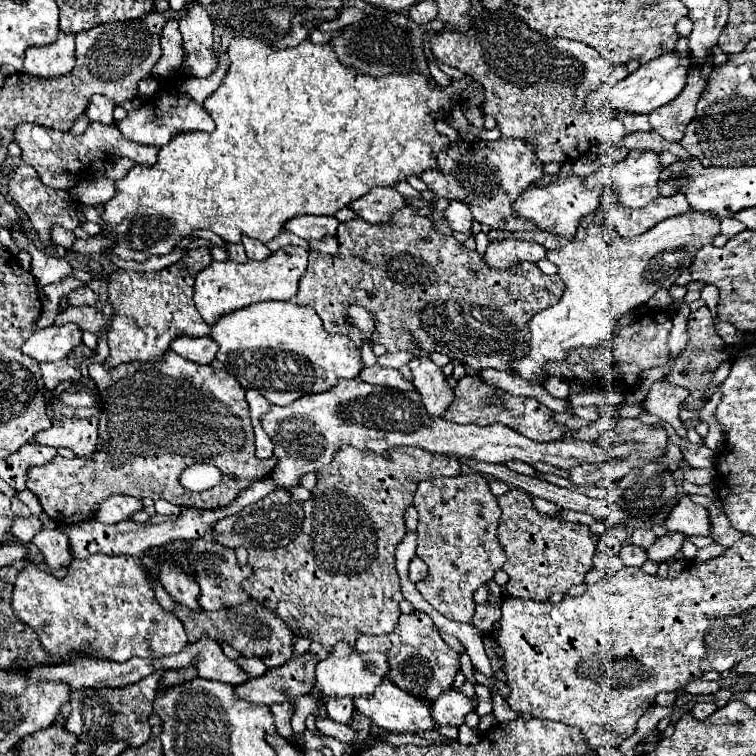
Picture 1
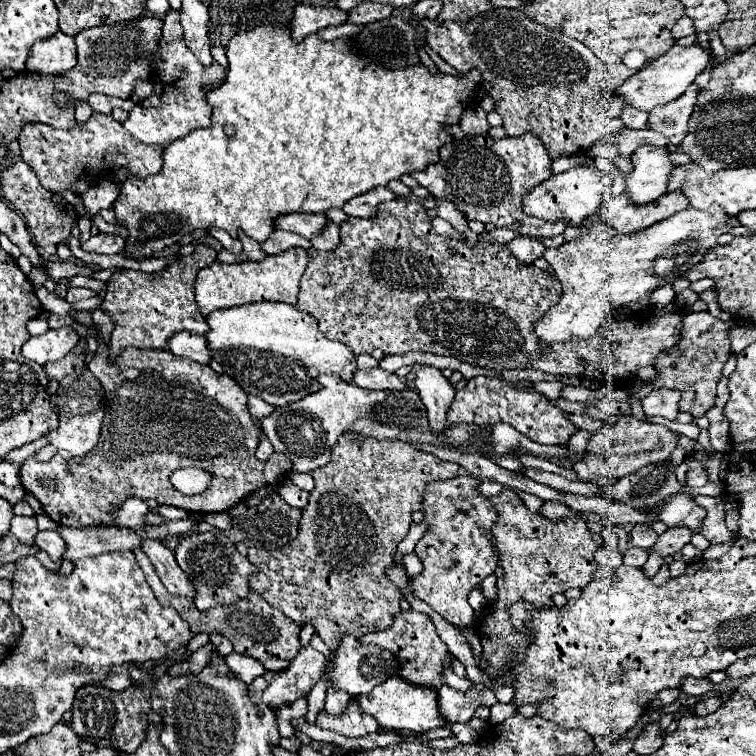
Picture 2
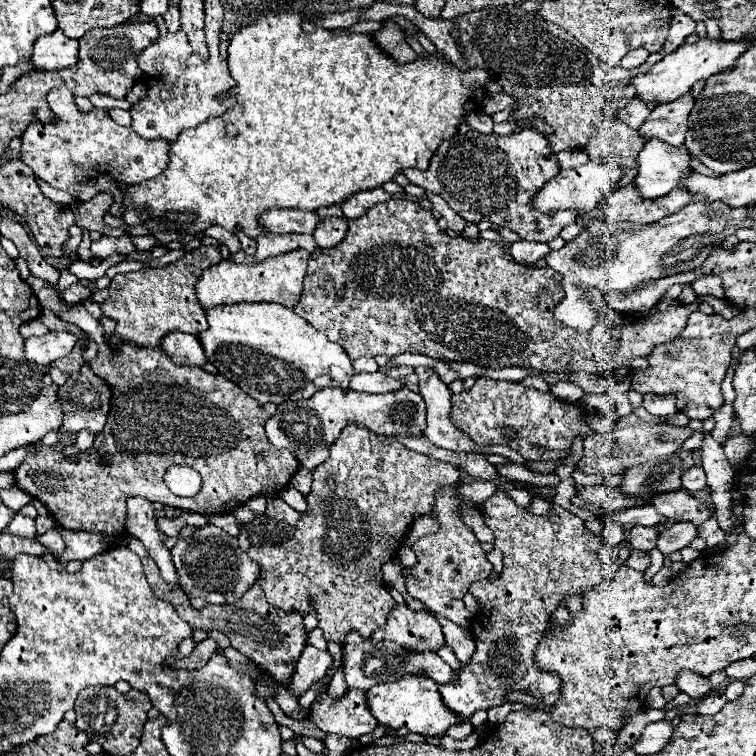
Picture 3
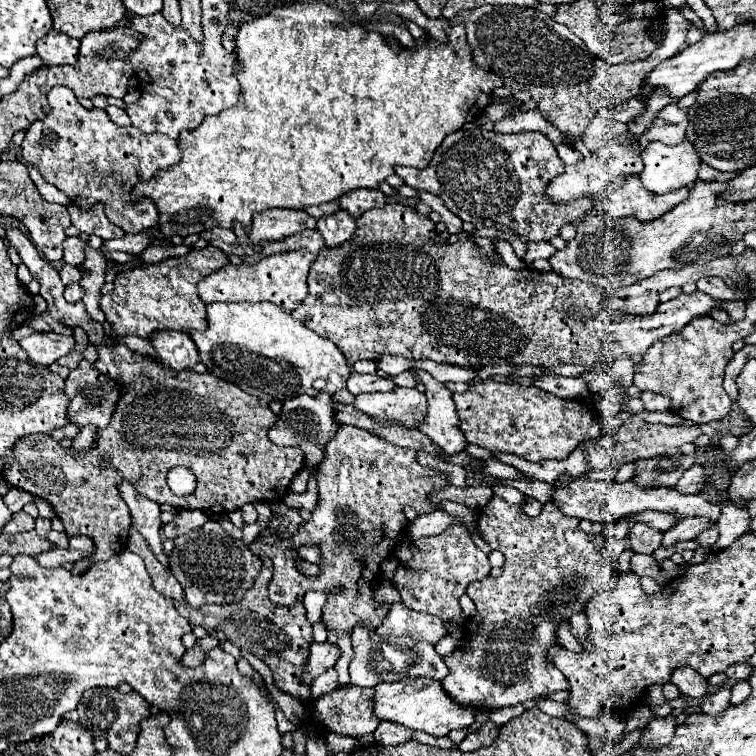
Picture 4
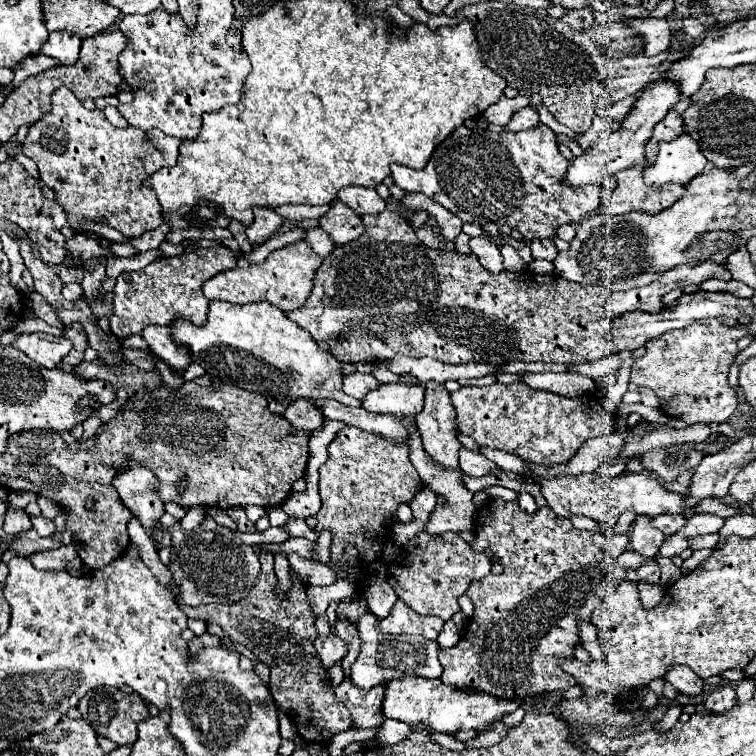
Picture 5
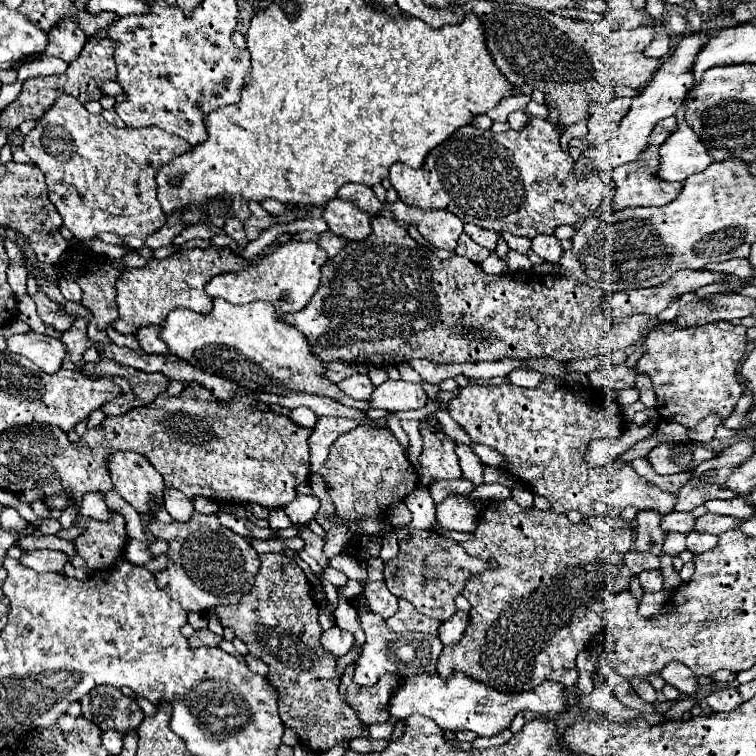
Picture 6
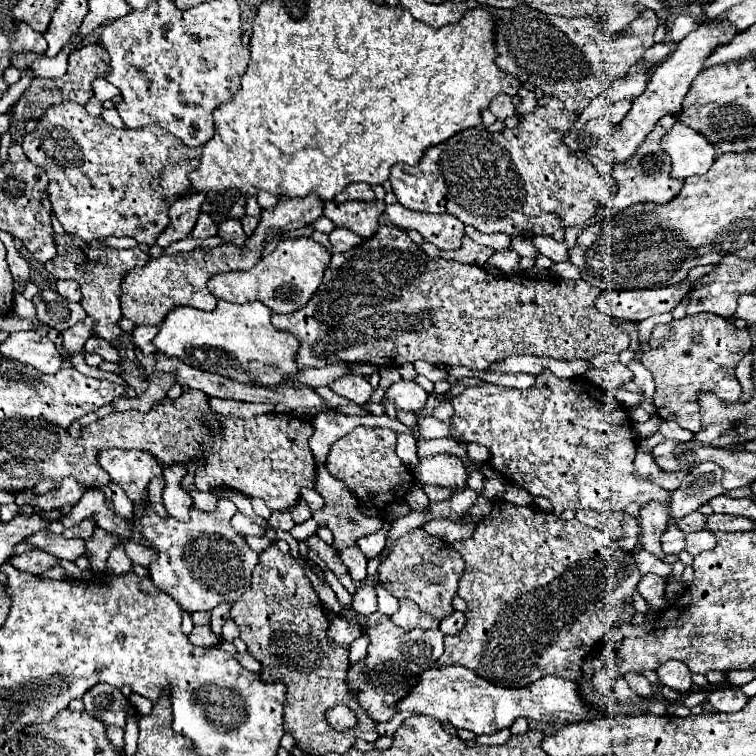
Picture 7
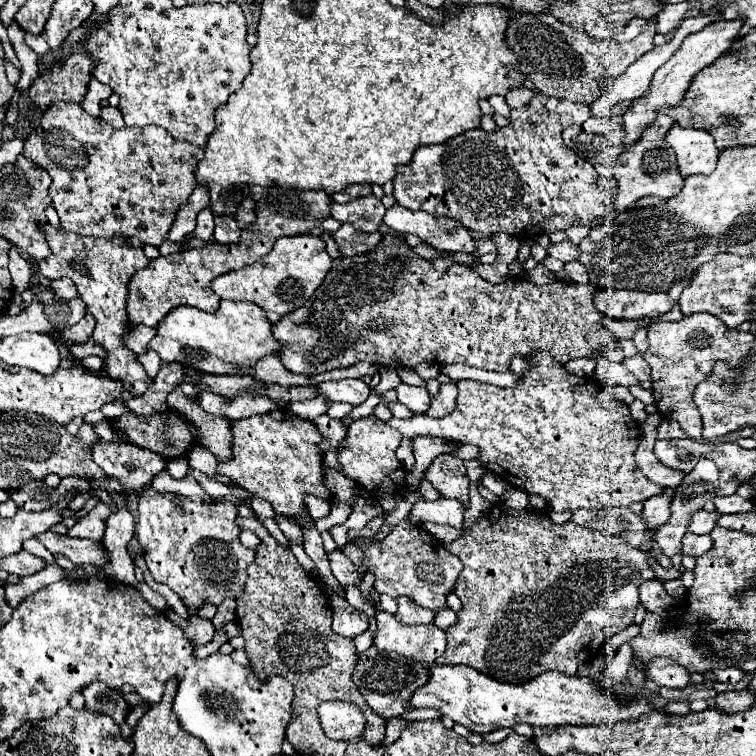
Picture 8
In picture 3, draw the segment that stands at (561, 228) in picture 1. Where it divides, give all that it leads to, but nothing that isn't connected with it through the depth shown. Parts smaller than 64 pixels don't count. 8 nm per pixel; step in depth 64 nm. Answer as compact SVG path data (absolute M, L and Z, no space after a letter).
M606 156L602 164L598 162L586 162L578 168L570 168L570 170L562 170L560 174L556 174L548 184L544 184L536 196L532 198L532 206L540 212L540 214L554 214L558 210L572 210L574 206L574 212L578 216L582 214L590 214L600 200L604 200L610 192L612 192L612 186L624 176L622 168L636 168L636 158L620 158L620 156Z

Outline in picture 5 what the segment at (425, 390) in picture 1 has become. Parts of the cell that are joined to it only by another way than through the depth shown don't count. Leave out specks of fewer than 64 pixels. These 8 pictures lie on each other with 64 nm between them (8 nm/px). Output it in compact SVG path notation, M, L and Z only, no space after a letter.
M426 382L426 402L420 416L416 416L416 426L422 436L422 444L426 452L444 468L456 468L458 466L458 452L462 448L462 442L458 440L458 426L456 426L456 412L454 404L450 400L450 392L440 382Z

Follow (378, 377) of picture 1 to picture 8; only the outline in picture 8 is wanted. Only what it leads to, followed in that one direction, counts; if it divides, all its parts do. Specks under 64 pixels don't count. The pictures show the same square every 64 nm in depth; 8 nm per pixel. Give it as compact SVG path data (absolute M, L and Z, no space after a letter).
M354 378L338 382L322 382L316 388L330 402L348 402L352 406L360 406L370 394L370 386L364 380L354 380Z

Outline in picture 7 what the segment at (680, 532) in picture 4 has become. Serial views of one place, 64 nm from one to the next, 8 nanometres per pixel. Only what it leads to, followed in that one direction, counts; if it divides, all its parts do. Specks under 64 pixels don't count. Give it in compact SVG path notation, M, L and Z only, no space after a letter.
M710 514L706 518L706 530L708 532L738 532L738 530L752 530L752 520L742 516L730 516L730 514Z

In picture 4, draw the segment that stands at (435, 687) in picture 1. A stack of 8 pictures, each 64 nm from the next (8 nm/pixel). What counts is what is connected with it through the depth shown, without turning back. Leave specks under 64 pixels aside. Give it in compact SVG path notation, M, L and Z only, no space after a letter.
M400 602L390 606L390 612L384 618L382 626L376 628L376 634L382 638L428 638L430 644L438 644L446 636L446 628L440 618L426 612L414 612Z

